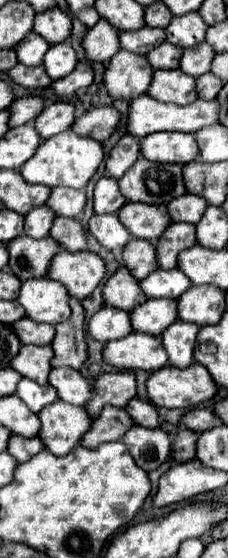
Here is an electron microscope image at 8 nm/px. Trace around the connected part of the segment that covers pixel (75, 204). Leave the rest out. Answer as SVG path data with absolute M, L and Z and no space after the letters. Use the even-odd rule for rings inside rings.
M59 187L59 189L53 189L51 191L49 201L45 205L49 209L55 209L55 213L61 215L61 217L77 217L83 211L85 199L87 199L85 197L85 191Z

